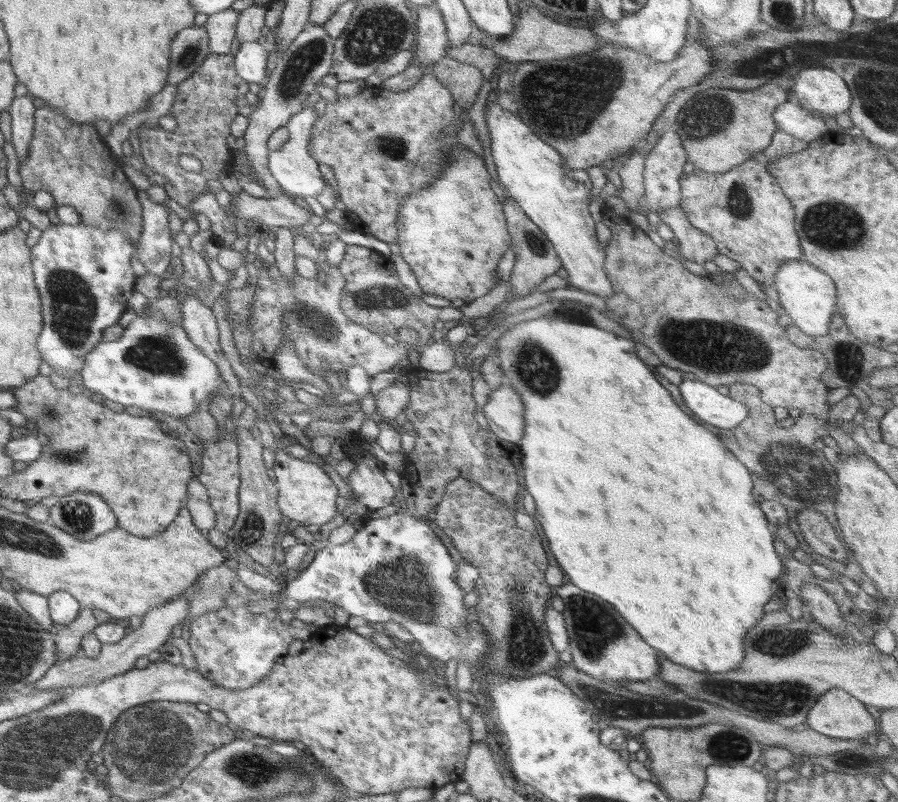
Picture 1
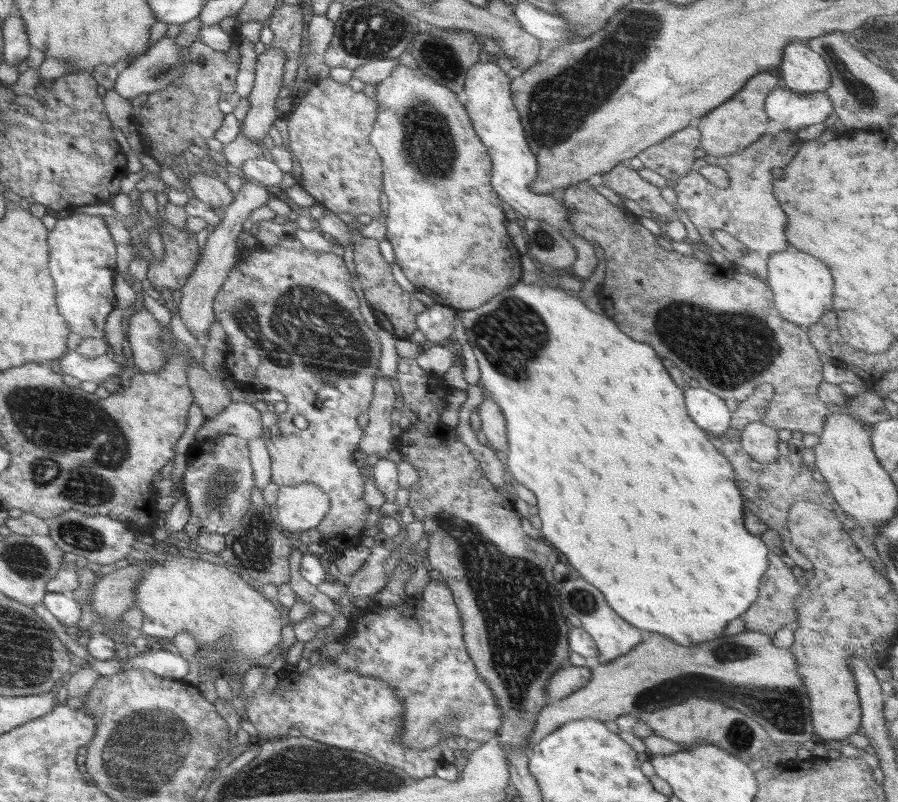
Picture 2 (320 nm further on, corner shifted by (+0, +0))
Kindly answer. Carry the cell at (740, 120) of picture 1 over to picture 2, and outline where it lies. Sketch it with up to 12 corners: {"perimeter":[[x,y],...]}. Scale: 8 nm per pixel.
{"perimeter":[[768,70],[699,118],[699,146],[726,156],[768,130]]}

